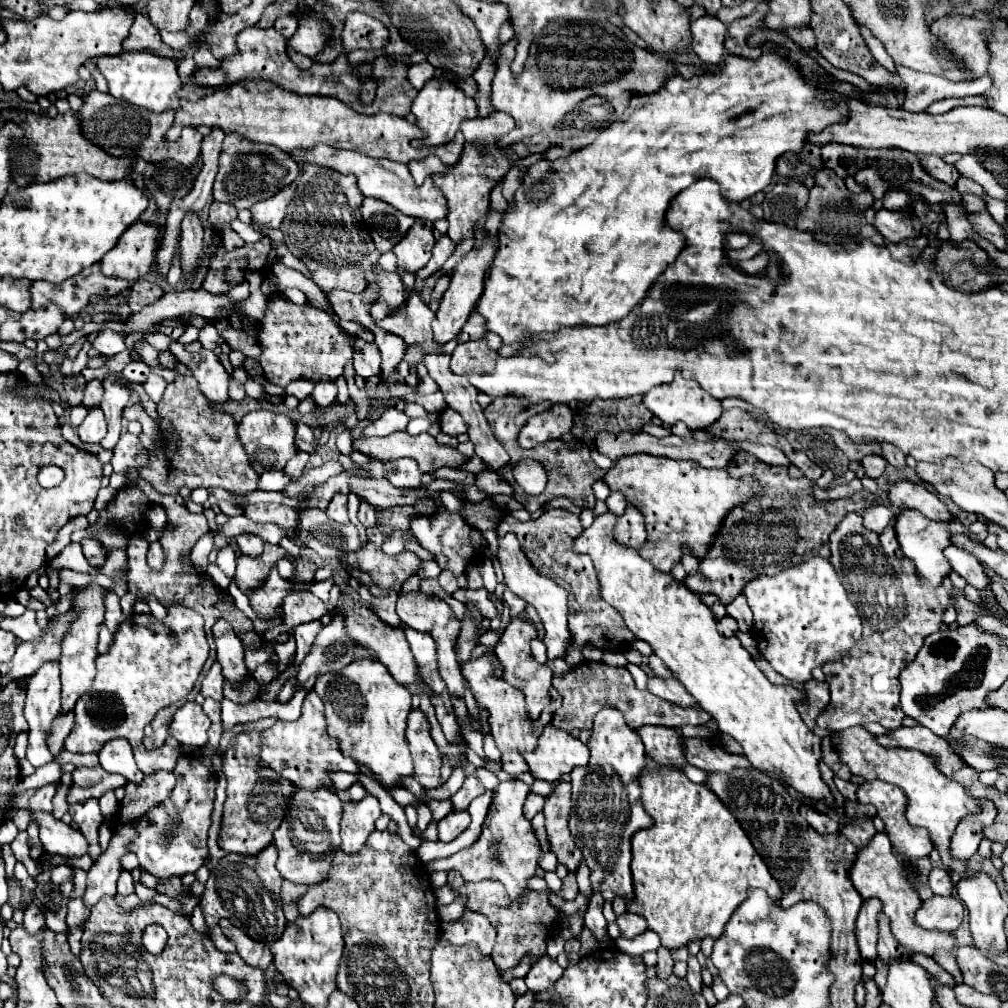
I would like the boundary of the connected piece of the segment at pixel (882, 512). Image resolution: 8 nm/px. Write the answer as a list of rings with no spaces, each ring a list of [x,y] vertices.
[[[872,505],[864,511],[864,527],[874,531],[874,533],[882,533],[888,523],[894,519],[894,511],[886,505]]]

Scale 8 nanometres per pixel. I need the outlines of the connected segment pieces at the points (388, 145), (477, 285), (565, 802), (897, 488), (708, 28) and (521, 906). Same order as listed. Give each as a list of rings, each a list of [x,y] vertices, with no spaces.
[[[244,81],[234,83],[226,89],[212,91],[208,95],[202,95],[196,101],[182,101],[182,107],[176,111],[176,121],[164,135],[168,141],[176,141],[184,127],[210,127],[210,129],[222,129],[226,135],[236,133],[244,139],[250,139],[254,143],[270,143],[284,151],[292,151],[292,147],[314,147],[318,143],[336,147],[336,149],[350,149],[364,153],[368,157],[386,157],[400,163],[410,163],[412,159],[422,159],[430,151],[436,153],[446,165],[454,165],[460,159],[462,147],[464,147],[464,135],[462,131],[456,133],[452,143],[440,145],[440,147],[428,147],[428,149],[412,149],[410,141],[420,139],[420,129],[412,123],[408,123],[402,117],[388,115],[388,113],[374,113],[364,115],[354,111],[350,105],[336,97],[302,97],[292,91],[284,91],[282,87],[276,87],[268,81]]]
[[[492,237],[484,239],[484,247],[480,251],[470,251],[454,269],[452,277],[450,277],[450,287],[448,291],[444,293],[442,301],[440,301],[440,309],[436,313],[436,319],[432,321],[432,331],[434,331],[434,341],[436,343],[446,343],[450,339],[454,339],[462,325],[466,323],[466,319],[470,317],[474,305],[476,305],[476,299],[480,297],[480,291],[484,289],[482,287],[482,281],[484,281],[484,267],[488,267],[488,263],[492,261],[492,255],[496,253],[496,243],[492,243]]]
[[[558,783],[554,793],[548,795],[548,803],[544,805],[546,817],[546,835],[550,841],[550,849],[556,853],[558,863],[566,865],[568,871],[576,871],[582,859],[582,851],[576,847],[574,837],[568,829],[568,819],[572,813],[572,791],[570,783]]]
[[[902,481],[894,485],[890,489],[890,503],[900,509],[922,511],[930,521],[952,521],[954,519],[954,515],[950,513],[950,509],[946,509],[942,499],[920,483]]]
[[[700,17],[692,21],[692,51],[708,65],[718,65],[724,61],[724,35],[726,25],[716,17]]]
[[[448,871],[447,882],[456,890],[458,895],[466,897],[466,909],[468,911],[482,911],[492,925],[496,925],[496,945],[492,951],[492,961],[500,971],[508,971],[520,963],[520,959],[532,951],[534,959],[546,953],[546,937],[554,931],[554,919],[556,909],[548,903],[548,897],[544,893],[530,891],[524,895],[524,899],[512,901],[508,895],[504,895],[504,887],[496,881],[480,881],[463,883],[464,879],[458,871]]]

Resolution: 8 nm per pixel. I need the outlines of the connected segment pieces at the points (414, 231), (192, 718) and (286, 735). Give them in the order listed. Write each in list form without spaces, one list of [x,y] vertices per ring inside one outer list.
[[[416,219],[408,235],[404,235],[404,239],[392,249],[392,253],[398,257],[398,269],[402,273],[416,273],[428,263],[432,247],[434,247],[432,223]]]
[[[192,701],[174,713],[168,725],[168,735],[178,739],[178,743],[182,745],[202,747],[208,741],[208,735],[206,735],[208,727],[210,727],[208,715],[202,711],[198,703]]]
[[[310,691],[306,695],[300,719],[290,722],[278,720],[274,726],[264,731],[262,763],[278,769],[286,779],[290,779],[292,783],[296,783],[300,789],[306,789],[306,791],[316,791],[316,789],[334,791],[334,783],[330,775],[338,771],[348,771],[352,775],[360,773],[358,765],[352,763],[350,757],[342,755],[340,741],[328,735],[324,705],[322,705],[322,699],[316,695],[316,691]]]

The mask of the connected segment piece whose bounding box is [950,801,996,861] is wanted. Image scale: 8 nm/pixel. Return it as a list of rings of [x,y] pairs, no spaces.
[[[984,801],[978,813],[966,815],[950,839],[950,855],[952,859],[970,859],[978,851],[978,843],[984,837],[982,829],[992,825],[996,817],[996,807],[992,801]]]

